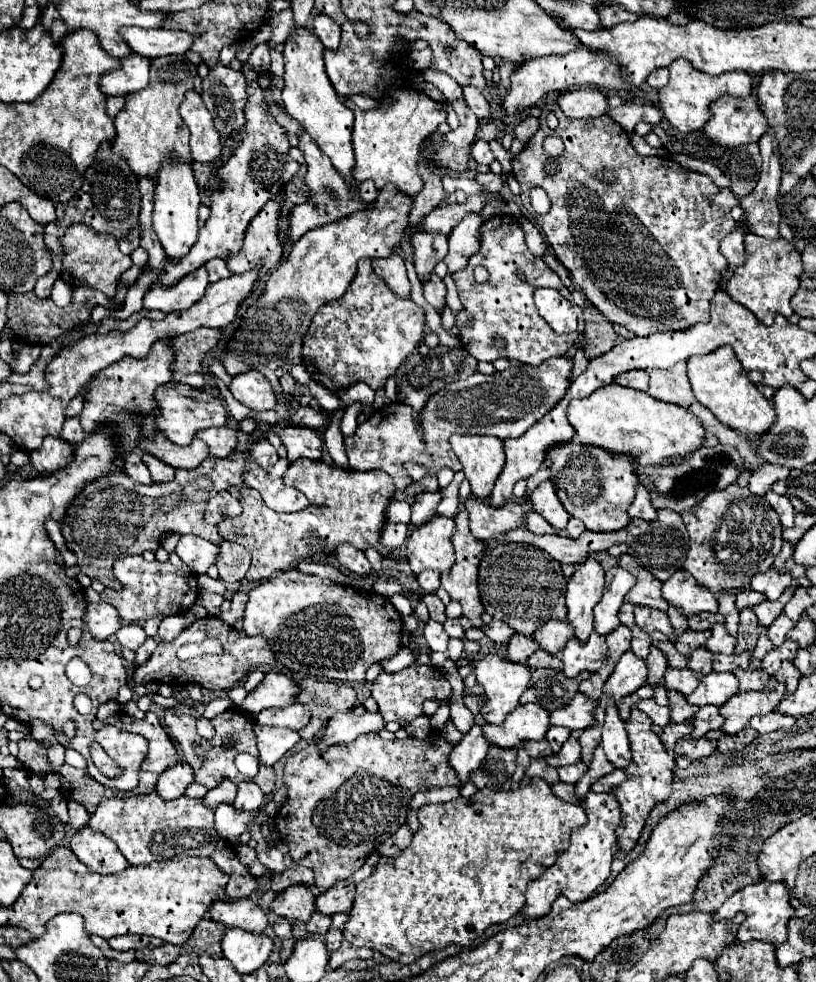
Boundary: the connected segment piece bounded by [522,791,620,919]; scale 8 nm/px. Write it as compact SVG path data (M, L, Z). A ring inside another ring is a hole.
M588 793L584 801L584 811L588 815L588 823L576 827L572 831L570 847L560 853L556 863L548 867L540 877L530 881L526 891L526 907L522 909L528 919L536 919L538 915L546 915L552 909L552 903L558 895L566 895L570 901L584 901L590 897L608 877L610 877L610 863L614 853L618 851L616 841L616 827L620 825L620 805L614 793Z

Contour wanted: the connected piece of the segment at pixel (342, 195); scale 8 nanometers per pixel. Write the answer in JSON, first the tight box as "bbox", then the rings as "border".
{"bbox":[288,141,378,241],"border":[[[306,141],[300,145],[304,157],[306,157],[306,165],[308,165],[308,173],[304,177],[306,187],[310,189],[310,197],[306,203],[294,205],[294,209],[290,211],[290,227],[288,227],[288,241],[298,241],[308,229],[326,225],[330,221],[336,221],[340,217],[346,217],[358,209],[364,209],[366,205],[370,205],[374,201],[374,197],[378,195],[376,187],[372,181],[364,181],[358,185],[358,193],[348,185],[348,181],[344,181],[344,177],[336,171],[336,167],[332,165],[332,161],[318,149],[318,145],[314,141]]]}

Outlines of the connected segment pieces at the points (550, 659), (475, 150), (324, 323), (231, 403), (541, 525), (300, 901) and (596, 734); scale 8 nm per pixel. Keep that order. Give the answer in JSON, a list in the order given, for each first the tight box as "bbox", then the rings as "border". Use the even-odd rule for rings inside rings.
[{"bbox":[526,649,562,669],"border":[[[538,649],[528,661],[526,661],[532,669],[562,669],[562,659],[558,655],[550,655],[544,649]]]},{"bbox":[472,139,496,165],"border":[[[476,139],[476,141],[474,141],[474,145],[472,145],[472,157],[474,157],[474,161],[480,163],[480,165],[490,165],[490,163],[496,161],[494,153],[490,151],[488,141],[484,141],[484,139]]]},{"bbox":[302,259,424,391],"border":[[[362,259],[346,293],[322,305],[314,315],[302,347],[304,367],[314,381],[330,391],[350,387],[358,381],[380,389],[402,361],[416,351],[422,341],[424,325],[424,309],[410,297],[396,295],[388,283],[374,273],[370,259]]]},{"bbox":[208,374,254,422],"border":[[[209,374],[208,376],[210,380],[212,379],[212,381],[216,384],[218,389],[220,390],[221,395],[225,399],[229,415],[230,416],[232,415],[232,417],[236,422],[239,422],[241,419],[254,420],[252,410],[242,405],[240,402],[236,401],[236,399],[234,399],[234,397],[232,396],[229,388],[222,382],[222,380],[220,380],[213,374]]]},{"bbox":[522,511,556,535],"border":[[[528,511],[524,513],[522,517],[522,525],[532,531],[532,533],[538,533],[538,535],[544,535],[544,533],[556,533],[554,527],[550,523],[544,521],[544,517],[540,517],[536,511]]]},{"bbox":[270,885,316,923],"border":[[[292,885],[290,889],[276,895],[276,899],[270,905],[270,911],[288,917],[290,921],[306,923],[310,919],[310,913],[316,911],[314,903],[316,895],[308,885]]]},{"bbox":[578,723,602,765],"border":[[[594,723],[592,727],[582,729],[580,735],[578,735],[578,741],[580,741],[580,745],[582,745],[582,761],[584,761],[586,765],[590,765],[590,761],[592,761],[592,751],[594,751],[594,747],[600,743],[600,731],[602,731],[602,725],[600,725],[600,723]]]}]

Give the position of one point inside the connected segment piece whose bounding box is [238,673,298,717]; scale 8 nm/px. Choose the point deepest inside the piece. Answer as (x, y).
(276, 690)

